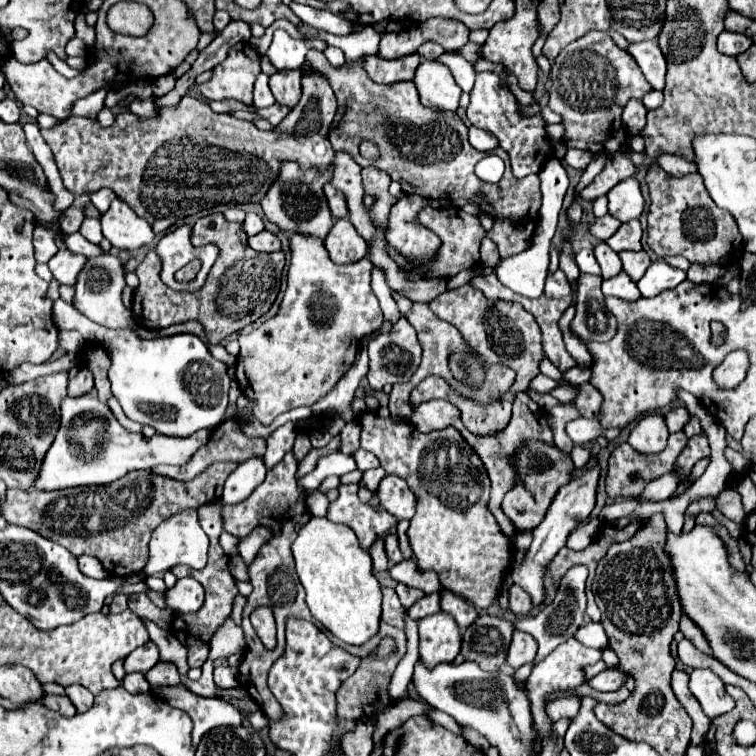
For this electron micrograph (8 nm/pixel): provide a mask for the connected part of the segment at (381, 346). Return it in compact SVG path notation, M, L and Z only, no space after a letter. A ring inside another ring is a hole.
M400 317L400 321L392 327L390 333L384 333L376 339L372 339L368 343L368 355L370 355L370 369L368 369L368 383L370 389L374 391L382 391L382 387L386 383L400 383L400 381L408 381L412 377L412 373L416 371L416 367L420 365L420 343L416 337L414 327L410 327L410 323L406 321L406 317Z

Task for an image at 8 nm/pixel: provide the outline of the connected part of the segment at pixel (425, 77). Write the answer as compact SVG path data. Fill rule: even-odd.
M424 59L416 69L414 85L420 93L420 101L426 107L438 111L456 111L462 89L456 85L450 69L438 61Z

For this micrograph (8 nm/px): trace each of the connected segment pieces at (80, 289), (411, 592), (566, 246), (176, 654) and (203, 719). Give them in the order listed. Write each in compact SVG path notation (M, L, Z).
M102 253L98 257L88 257L86 267L82 269L82 273L78 273L78 279L74 285L76 293L74 293L72 305L76 311L80 311L88 319L92 319L104 327L110 327L110 329L130 327L132 315L122 303L124 287L126 287L126 281L124 281L124 269L122 269L120 259L112 259L110 253Z
M396 585L396 593L398 593L398 597L400 597L400 603L408 609L408 607L412 607L420 597L424 597L424 593L422 591L418 591L418 589L410 589L410 587L406 587L406 585Z
M566 239L562 241L562 255L560 255L560 269L566 273L568 281L574 281L580 277L580 271L578 271L578 265L574 261L574 249L572 249L572 243Z
M142 619L142 623L146 625L150 639L158 645L158 649L160 649L160 659L176 663L180 675L184 677L184 675L188 673L188 669L190 669L190 667L188 667L188 661L186 661L186 649L184 649L184 645L182 645L170 631L160 629L156 623L152 623L152 621L148 621L148 619Z
M176 685L176 687L162 687L158 695L170 703L172 707L178 707L186 711L194 723L192 729L192 739L194 747L200 743L202 735L208 733L214 727L234 727L240 725L240 711L236 711L230 703L222 699L204 699L194 693L190 693L186 687Z

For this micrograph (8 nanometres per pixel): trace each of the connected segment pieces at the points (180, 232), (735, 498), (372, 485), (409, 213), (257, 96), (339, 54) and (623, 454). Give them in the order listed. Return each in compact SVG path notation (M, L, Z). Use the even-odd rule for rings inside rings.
M178 227L174 233L166 233L158 245L156 245L156 255L162 261L162 271L160 277L162 281L176 291L198 291L202 289L202 283L208 277L210 267L214 265L216 257L218 257L218 247L216 245L204 245L204 247L192 247L190 243L190 227ZM200 259L202 261L202 269L198 273L198 277L192 283L178 283L174 279L174 273L184 267L186 263Z
M728 487L724 489L720 495L718 495L718 501L716 501L716 507L732 521L736 521L738 525L744 523L746 519L746 513L744 513L744 507L742 507L742 497L736 489Z
M376 467L376 469L368 469L366 473L364 473L364 477L362 477L362 485L364 487L368 487L372 493L378 489L378 483L380 483L380 479L384 479L386 477L386 471L382 469L382 467Z
M402 195L390 211L390 231L386 233L386 239L412 263L430 263L430 259L434 259L434 251L440 247L438 235L414 223L414 217L424 205L424 197Z
M260 73L254 83L253 105L256 108L270 107L274 103L274 97L270 93L268 82L269 77L264 73Z
M328 46L324 50L324 54L334 67L341 67L345 63L344 53L341 49L333 46Z
M678 431L678 433L672 433L670 439L668 439L668 445L664 451L656 453L656 455L640 455L638 451L634 451L628 443L622 443L618 445L612 455L610 455L610 461L608 461L608 477L606 477L606 491L608 491L608 497L610 499L616 499L616 497L638 497L642 493L642 489L646 487L646 483L658 479L660 475L664 473L670 473L672 467L674 467L674 461L676 457L680 455L680 451L686 447L686 441L688 437L684 435L684 431Z

